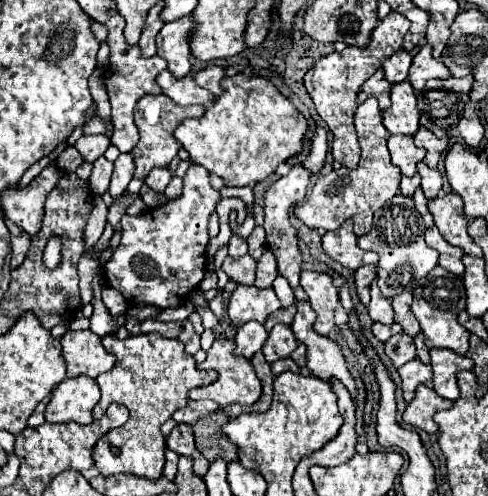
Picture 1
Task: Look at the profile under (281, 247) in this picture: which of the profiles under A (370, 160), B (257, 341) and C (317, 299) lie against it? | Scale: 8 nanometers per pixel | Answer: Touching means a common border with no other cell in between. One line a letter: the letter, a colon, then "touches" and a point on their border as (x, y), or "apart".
A: touches (303, 199)
B: apart
C: touches (303, 288)

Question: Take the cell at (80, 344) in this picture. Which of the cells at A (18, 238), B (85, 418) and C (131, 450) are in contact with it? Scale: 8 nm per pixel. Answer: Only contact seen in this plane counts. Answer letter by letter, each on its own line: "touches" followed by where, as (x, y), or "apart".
A: apart
B: touches (81, 375)
C: touches (112, 353)

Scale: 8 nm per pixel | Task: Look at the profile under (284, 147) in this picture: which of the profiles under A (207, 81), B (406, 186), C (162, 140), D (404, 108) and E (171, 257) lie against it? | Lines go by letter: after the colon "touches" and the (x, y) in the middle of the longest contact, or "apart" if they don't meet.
A: touches (221, 87)
B: apart
C: touches (182, 122)
D: apart
E: touches (201, 166)

